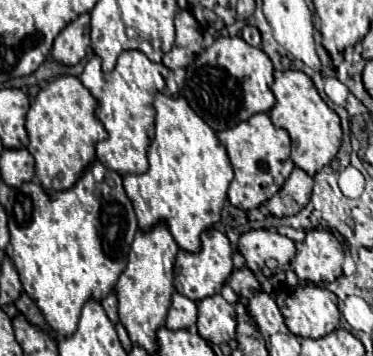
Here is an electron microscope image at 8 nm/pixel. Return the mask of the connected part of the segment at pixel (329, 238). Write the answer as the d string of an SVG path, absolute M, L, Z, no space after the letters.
M310 229L306 231L306 239L296 253L294 273L300 279L324 285L342 275L342 261L342 243L326 229Z

